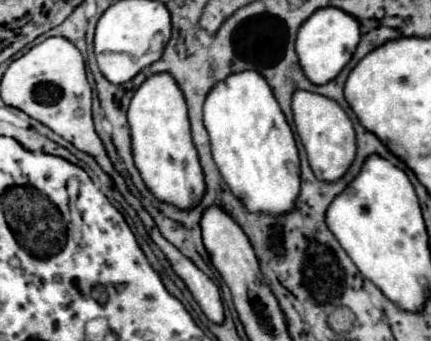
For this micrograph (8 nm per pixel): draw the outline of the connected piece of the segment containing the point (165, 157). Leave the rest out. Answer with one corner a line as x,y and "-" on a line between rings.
168,72
146,78
134,92
128,108
128,126
136,168
140,170
142,180
154,192
154,196
184,210
198,204
206,188
204,174
190,136
186,100
178,88
178,82

